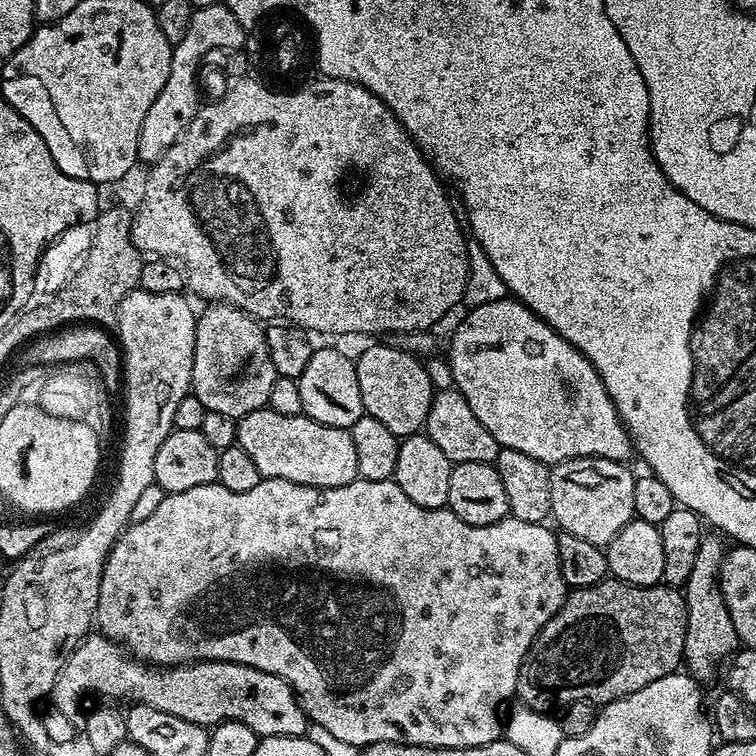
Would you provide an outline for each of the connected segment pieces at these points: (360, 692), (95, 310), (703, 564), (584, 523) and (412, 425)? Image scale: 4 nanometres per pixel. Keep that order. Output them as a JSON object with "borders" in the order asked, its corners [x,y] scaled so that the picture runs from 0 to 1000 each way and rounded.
{"borders":[[[[345,632],[341,643],[336,643],[336,648],[324,648],[320,653],[310,653],[310,648],[299,648],[299,643],[288,639],[257,643],[257,648],[221,652],[198,685],[192,685],[180,692],[171,692],[169,697],[160,704],[159,710],[153,714],[153,720],[149,721],[143,733],[143,742],[138,745],[138,758],[135,759],[135,770],[130,780],[130,802],[127,803],[124,825],[136,840],[163,854],[179,872],[192,874],[202,881],[231,881],[267,873],[302,873],[307,878],[324,878],[325,881],[336,881],[341,886],[352,886],[352,892],[362,892],[385,907],[411,956],[421,960],[431,960],[431,966],[437,966],[437,971],[443,971],[446,976],[452,976],[452,981],[463,981],[472,992],[481,991],[485,984],[499,984],[500,981],[552,984],[553,987],[569,987],[570,989],[638,987],[663,978],[664,942],[661,947],[661,935],[665,934],[667,926],[679,925],[685,886],[688,885],[688,877],[693,873],[696,860],[701,860],[701,854],[706,849],[706,844],[717,833],[717,828],[722,828],[722,823],[728,823],[728,817],[733,817],[733,812],[738,812],[738,807],[746,799],[747,788],[754,782],[743,765],[743,749],[738,738],[738,717],[735,716],[737,705],[734,702],[729,704],[725,697],[724,692],[690,690],[675,680],[648,696],[622,696],[616,690],[611,690],[611,685],[602,683],[590,669],[585,672],[560,672],[548,664],[542,664],[542,659],[537,659],[537,653],[532,653],[532,643],[526,643],[522,634],[478,635],[472,632],[463,636],[458,643],[417,646],[403,640],[378,638],[373,632],[362,632],[361,635]]],[[[159,272],[142,275],[139,274],[123,292],[122,315],[104,354],[95,357],[83,380],[54,398],[56,402],[33,406],[29,414],[33,448],[46,447],[89,430],[123,429],[136,434],[152,433],[161,394],[176,385],[187,372],[190,339],[175,319],[173,276]]],[[[934,706],[926,714],[923,738],[918,738],[918,754],[913,754],[913,765],[902,779],[907,796],[903,872],[907,874],[909,893],[922,902],[939,898],[947,889],[947,877],[952,872],[956,874],[967,869],[979,852],[976,839],[971,833],[971,823],[966,817],[966,807],[952,779],[952,746],[958,741],[960,720],[956,720],[959,716],[951,708],[942,708],[947,706]]],[[[766,603],[758,608],[746,608],[741,614],[731,614],[728,619],[728,664],[730,665],[731,689],[741,692],[741,704],[753,704],[775,717],[790,722],[803,722],[823,696],[828,696],[840,684],[839,675],[839,638],[841,630],[831,620],[829,612],[807,606],[790,603]]],[[[511,452],[492,455],[470,472],[474,516],[479,516],[479,537],[485,549],[500,553],[511,569],[530,579],[549,577],[560,567],[569,548],[574,512],[562,483],[544,466],[517,460]]]]}

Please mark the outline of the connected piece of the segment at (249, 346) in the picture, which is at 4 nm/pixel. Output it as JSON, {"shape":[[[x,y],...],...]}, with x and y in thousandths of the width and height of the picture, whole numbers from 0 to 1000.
{"shape":[[[280,399],[271,407],[275,409],[270,414],[266,411],[259,419],[253,522],[265,528],[274,544],[313,553],[351,538],[357,526],[357,511],[362,511],[366,495],[362,489],[362,479],[357,479],[357,463],[352,458],[345,425],[307,402]]]}

